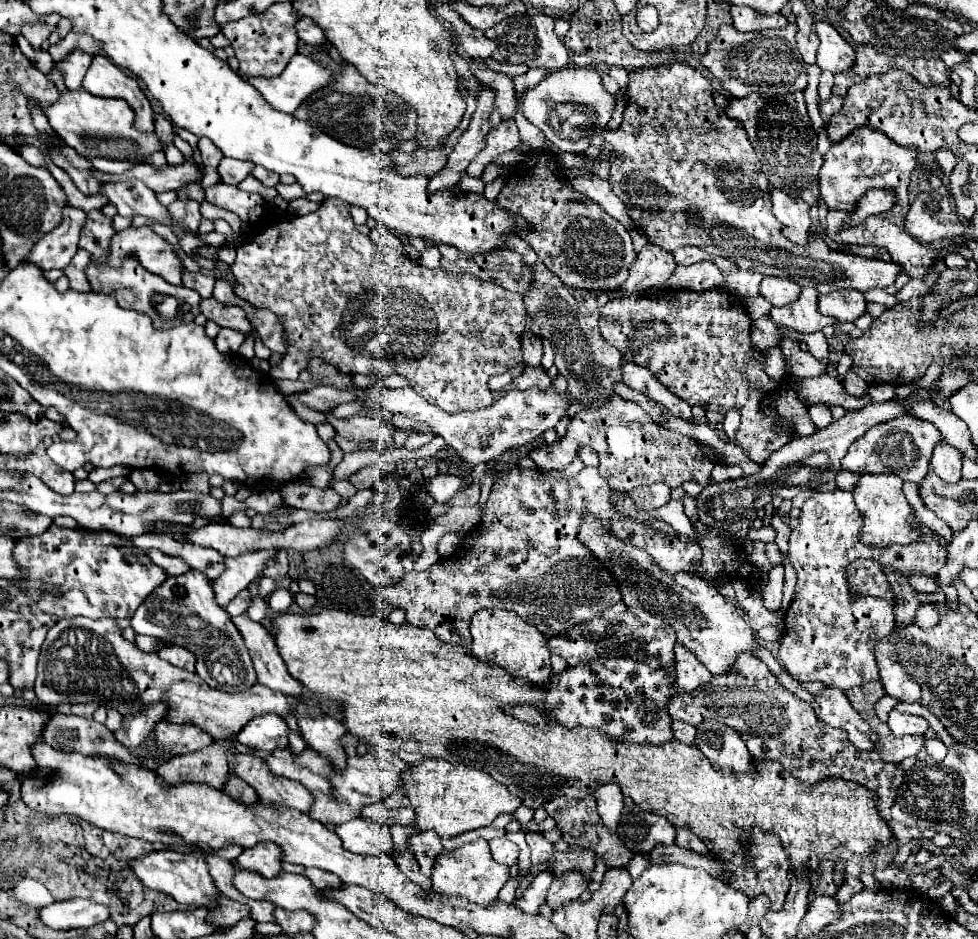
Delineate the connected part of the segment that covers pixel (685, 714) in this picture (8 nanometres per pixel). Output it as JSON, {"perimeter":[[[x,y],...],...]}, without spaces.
{"perimeter":[[[739,654],[733,672],[711,678],[709,686],[705,684],[699,692],[681,694],[677,688],[669,702],[669,714],[675,720],[683,720],[695,728],[703,720],[715,720],[735,728],[753,760],[781,762],[785,770],[805,784],[817,784],[821,778],[845,778],[871,788],[877,792],[879,811],[893,806],[897,788],[903,782],[901,766],[883,762],[877,752],[855,748],[847,740],[845,730],[821,722],[813,706],[785,690],[769,668],[749,654]]]}

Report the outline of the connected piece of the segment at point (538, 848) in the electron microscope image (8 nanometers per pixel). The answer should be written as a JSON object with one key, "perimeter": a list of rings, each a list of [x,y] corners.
{"perimeter":[[[527,832],[527,844],[531,850],[531,862],[533,862],[533,866],[545,864],[545,862],[551,860],[551,856],[553,856],[553,844],[545,840],[541,834]]]}

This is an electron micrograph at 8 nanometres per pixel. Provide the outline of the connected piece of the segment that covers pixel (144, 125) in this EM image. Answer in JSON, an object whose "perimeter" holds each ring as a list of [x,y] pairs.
{"perimeter":[[[93,56],[93,62],[83,78],[83,88],[101,98],[123,98],[135,110],[135,126],[139,130],[153,130],[153,110],[147,96],[141,92],[135,78],[113,66],[105,56]]]}

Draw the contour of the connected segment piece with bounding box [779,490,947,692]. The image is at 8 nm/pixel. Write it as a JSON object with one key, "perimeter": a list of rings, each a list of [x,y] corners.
{"perimeter":[[[817,492],[803,504],[799,526],[789,536],[789,560],[797,572],[797,586],[785,614],[787,636],[779,646],[779,660],[795,680],[819,680],[843,692],[879,680],[873,648],[895,630],[897,600],[853,594],[845,570],[857,558],[877,558],[883,566],[895,568],[905,578],[915,574],[935,576],[945,564],[947,550],[935,542],[929,528],[921,526],[921,530],[923,540],[909,546],[871,548],[859,542],[861,514],[851,492]]]}

